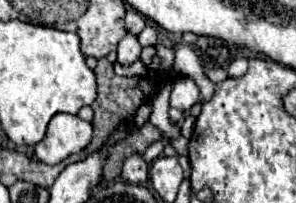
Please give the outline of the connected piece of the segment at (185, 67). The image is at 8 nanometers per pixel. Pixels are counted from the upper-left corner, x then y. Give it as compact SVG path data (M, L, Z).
M180 46L176 50L176 54L174 54L174 70L178 74L190 76L198 84L200 94L202 94L202 102L212 96L214 84L206 78L204 70L202 70L202 60L196 56L196 52L192 50L192 46Z

